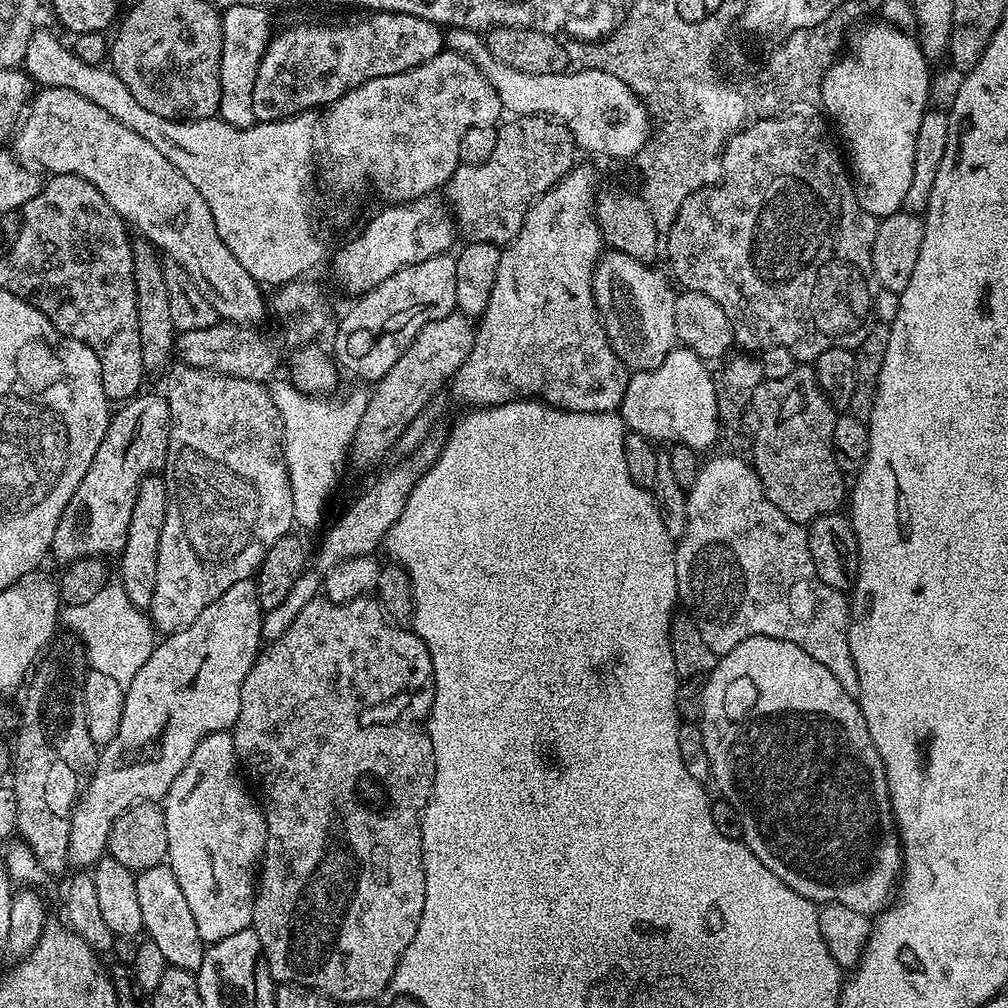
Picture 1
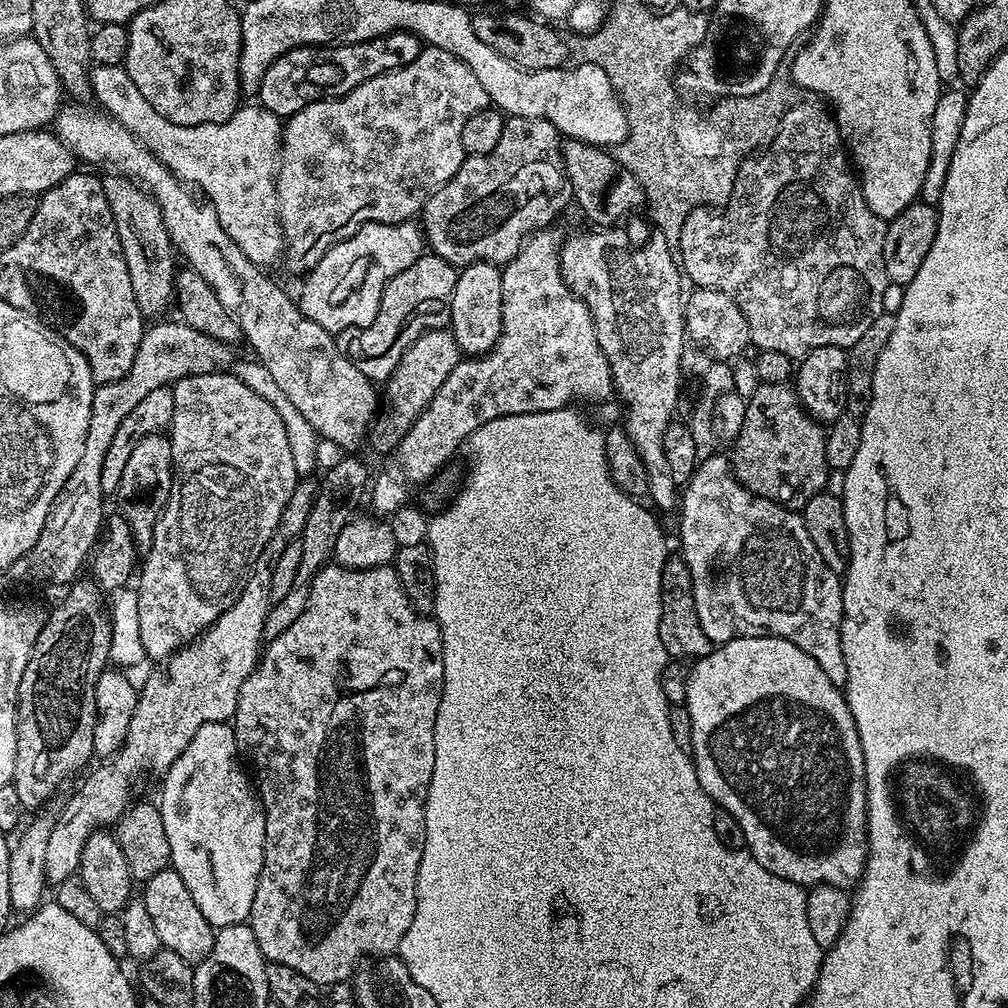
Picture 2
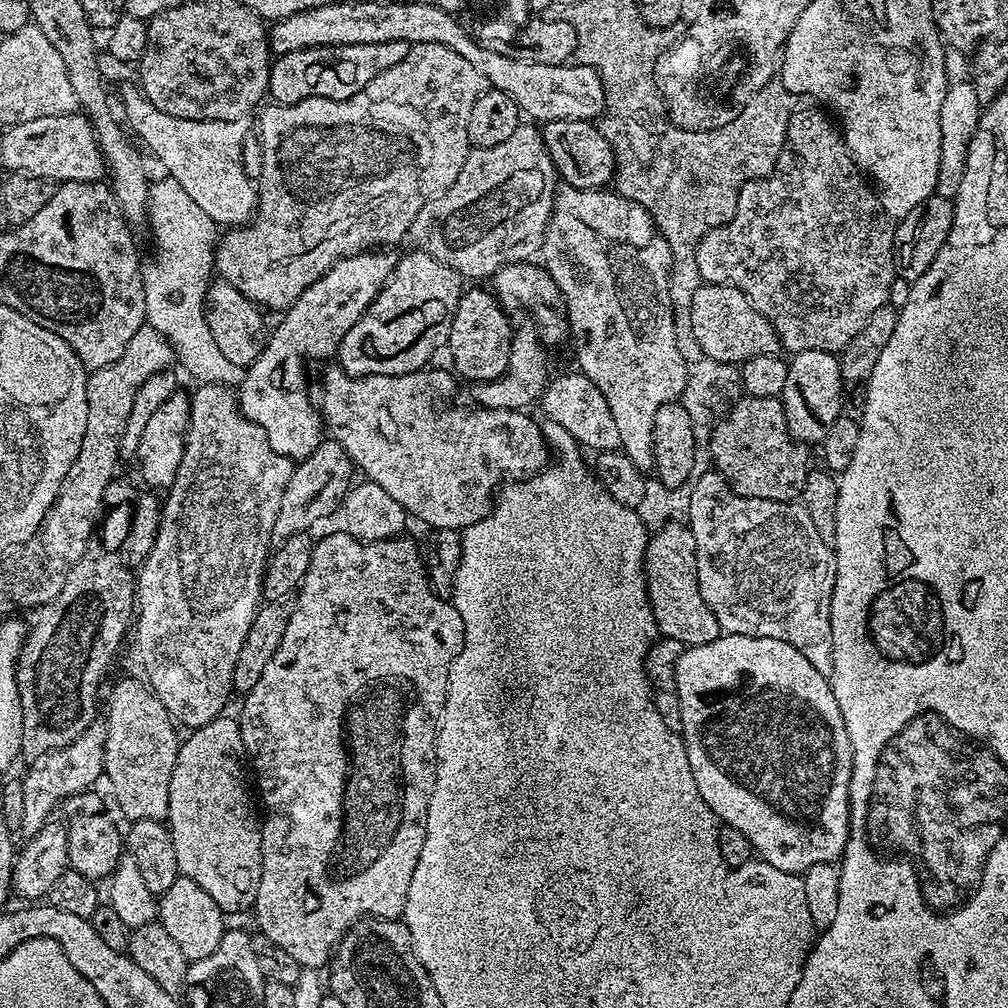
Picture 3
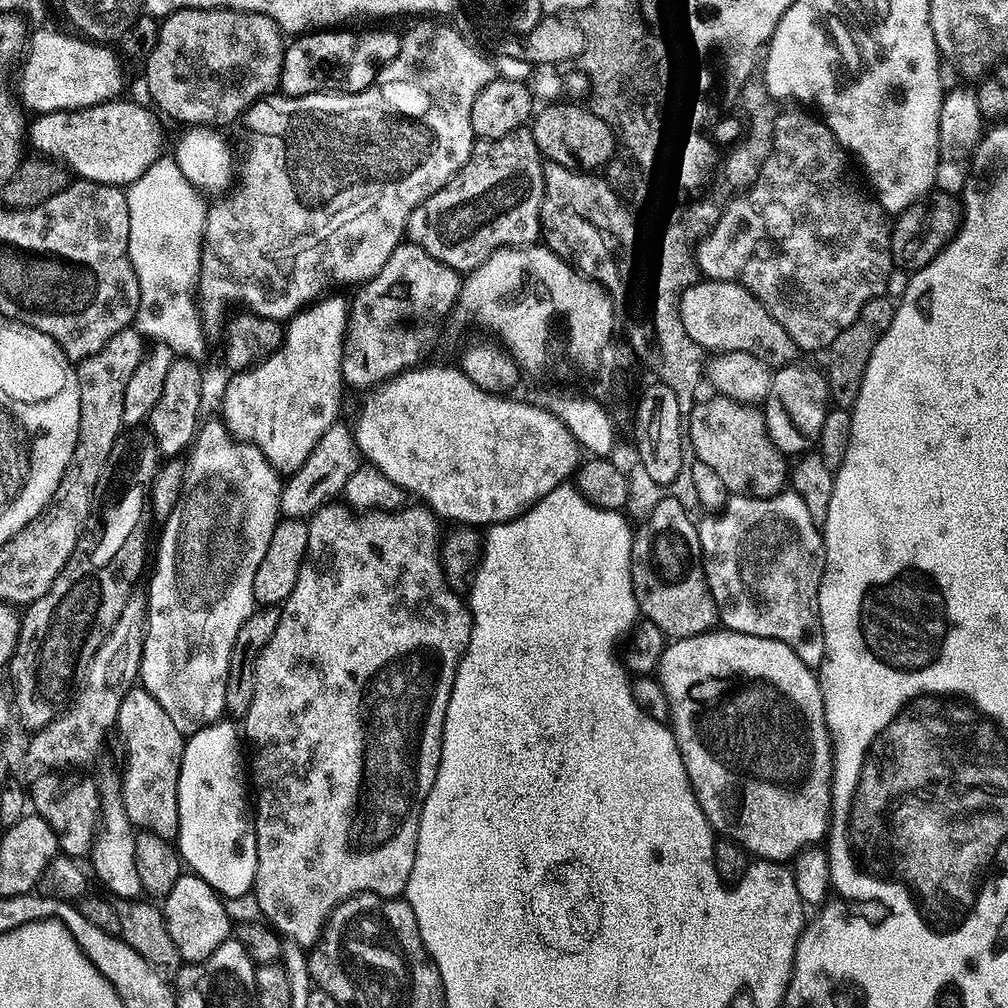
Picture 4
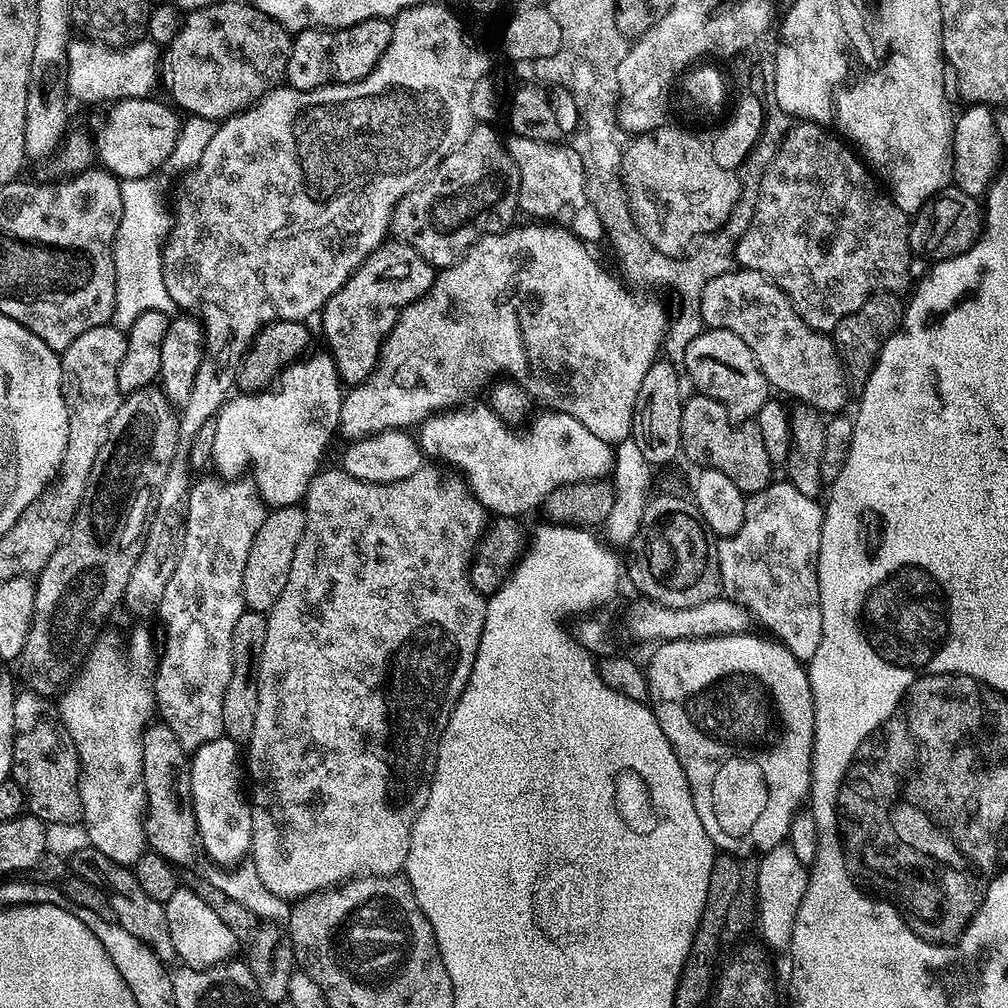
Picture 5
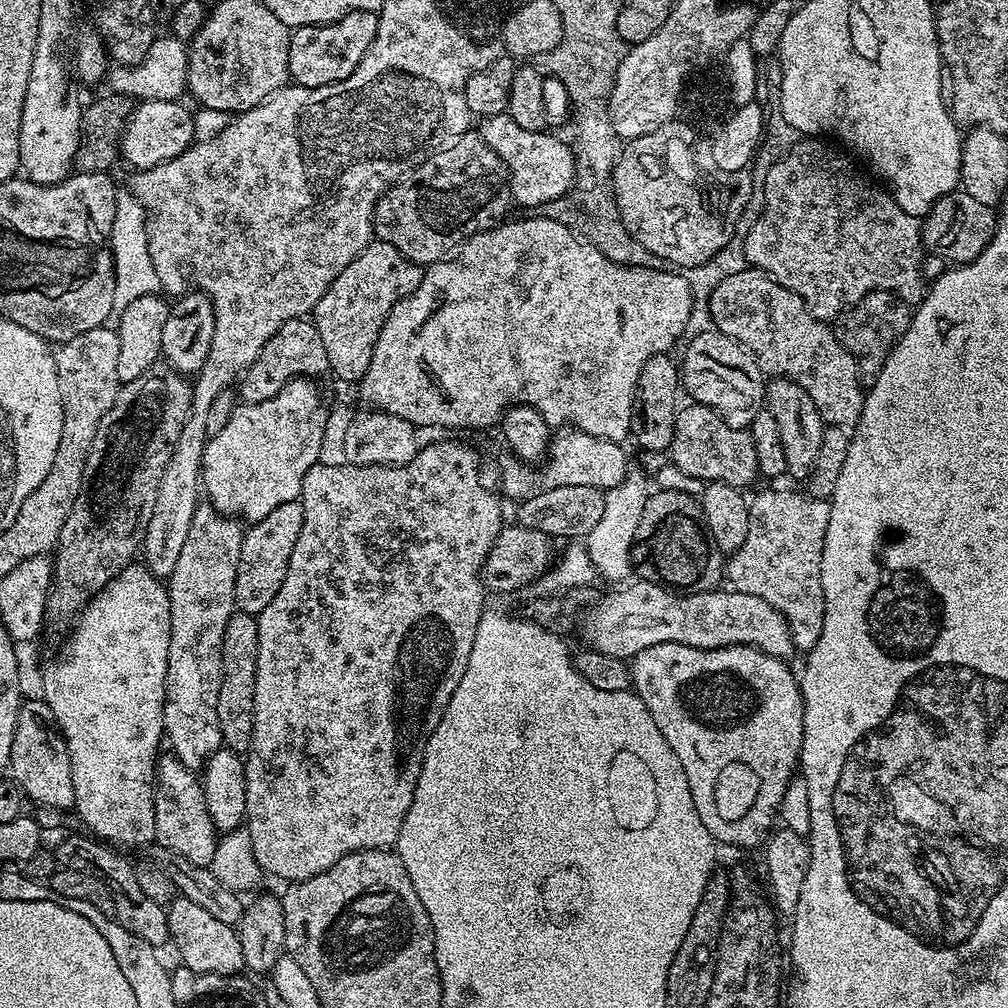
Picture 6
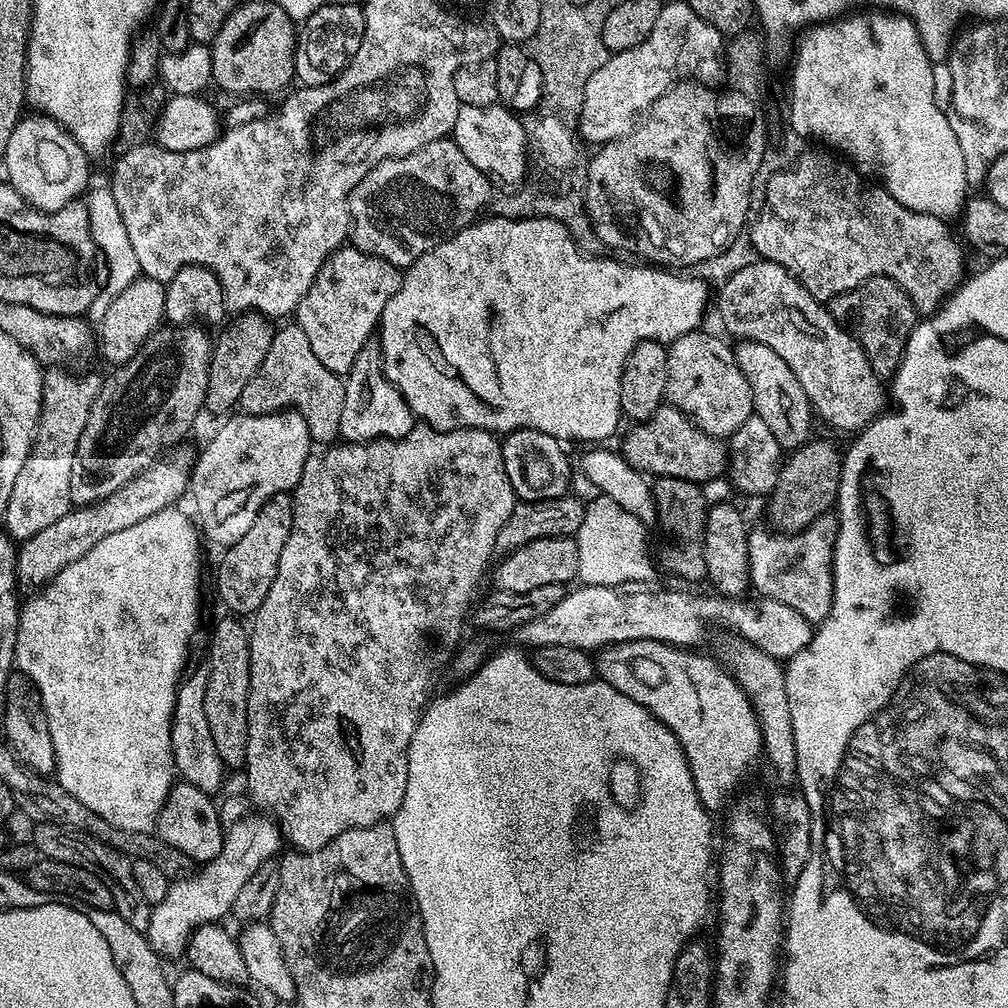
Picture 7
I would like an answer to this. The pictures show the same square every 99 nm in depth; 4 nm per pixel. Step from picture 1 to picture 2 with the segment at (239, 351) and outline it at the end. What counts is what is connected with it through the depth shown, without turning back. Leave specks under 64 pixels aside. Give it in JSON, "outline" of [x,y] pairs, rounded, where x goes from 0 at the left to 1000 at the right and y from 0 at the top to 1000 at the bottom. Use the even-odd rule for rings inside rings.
{"outline":[[[167,316],[148,320],[144,324],[141,339],[137,339],[137,351],[133,351],[133,363],[129,363],[124,373],[117,375],[117,379],[94,382],[89,403],[89,427],[85,429],[85,446],[81,446],[81,454],[77,454],[73,470],[65,474],[62,486],[56,491],[38,538],[34,538],[27,550],[8,563],[7,574],[70,580],[80,570],[79,563],[82,560],[84,563],[104,523],[105,489],[101,482],[101,458],[125,411],[129,411],[129,407],[133,407],[133,403],[137,403],[137,399],[141,399],[141,395],[152,387],[166,385],[186,373],[220,369],[231,364],[231,342],[208,335],[178,316]]]}

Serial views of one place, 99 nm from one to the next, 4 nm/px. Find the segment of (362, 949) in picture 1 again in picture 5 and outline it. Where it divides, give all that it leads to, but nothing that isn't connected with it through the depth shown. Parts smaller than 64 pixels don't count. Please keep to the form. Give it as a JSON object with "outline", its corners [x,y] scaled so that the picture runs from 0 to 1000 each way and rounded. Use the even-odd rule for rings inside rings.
{"outline":[[[419,462],[407,474],[399,474],[395,478],[387,480],[367,480],[350,474],[341,468],[340,463],[325,464],[314,467],[306,479],[306,487],[302,489],[300,503],[304,510],[304,526],[300,538],[296,538],[296,546],[292,546],[292,558],[288,562],[288,573],[284,573],[284,582],[280,589],[276,589],[276,597],[264,608],[266,620],[264,621],[264,637],[260,640],[260,649],[256,657],[256,708],[252,708],[252,728],[244,735],[244,770],[248,775],[248,797],[250,800],[250,843],[248,856],[254,861],[256,871],[260,873],[269,887],[287,895],[295,891],[303,891],[311,886],[319,885],[326,881],[332,881],[346,873],[358,869],[391,869],[400,862],[405,844],[407,843],[407,827],[409,817],[415,812],[419,804],[421,794],[425,791],[425,776],[433,759],[433,741],[437,735],[437,729],[444,715],[444,709],[448,706],[448,699],[456,690],[456,686],[462,681],[464,670],[470,659],[474,637],[478,631],[480,617],[482,615],[482,595],[477,588],[470,585],[470,581],[464,576],[464,562],[466,553],[474,539],[474,535],[482,524],[482,509],[480,503],[474,499],[457,479],[438,478],[432,470]]]}

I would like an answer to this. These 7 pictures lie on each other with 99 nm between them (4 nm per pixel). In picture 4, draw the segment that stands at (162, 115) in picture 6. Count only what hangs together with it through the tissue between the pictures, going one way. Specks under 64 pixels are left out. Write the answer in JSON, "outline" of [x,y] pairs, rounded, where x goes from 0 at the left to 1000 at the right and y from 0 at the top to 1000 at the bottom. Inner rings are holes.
{"outline":[[[123,98],[106,99],[91,107],[68,107],[37,114],[27,128],[27,142],[31,146],[33,143],[41,156],[59,157],[78,178],[116,185],[132,183],[159,158],[163,135],[155,120],[156,112],[150,106],[142,107]]]}

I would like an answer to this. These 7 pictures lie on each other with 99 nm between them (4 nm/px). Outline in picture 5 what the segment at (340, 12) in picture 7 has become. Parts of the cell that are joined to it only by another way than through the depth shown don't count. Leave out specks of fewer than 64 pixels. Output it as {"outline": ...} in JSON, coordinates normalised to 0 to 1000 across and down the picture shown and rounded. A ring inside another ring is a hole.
{"outline":[[[385,18],[355,22],[346,28],[306,28],[293,33],[282,70],[285,86],[307,91],[324,83],[349,83],[363,77],[363,73],[371,69],[375,58],[379,58],[383,46],[387,46],[388,33],[389,20]]]}

